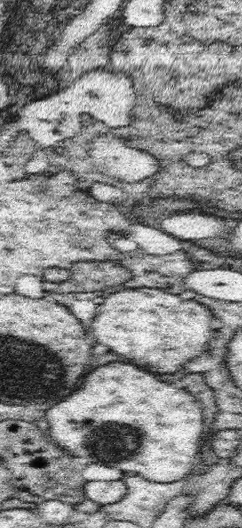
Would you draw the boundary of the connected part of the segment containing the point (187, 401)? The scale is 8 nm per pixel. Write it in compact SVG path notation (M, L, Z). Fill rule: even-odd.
M109 362L95 368L85 376L83 384L63 402L46 410L45 430L51 440L73 456L101 462L103 465L121 468L123 472L136 472L156 483L170 483L182 479L195 462L199 452L199 440L203 434L203 410L201 404L181 388L161 382L155 374L123 362Z

